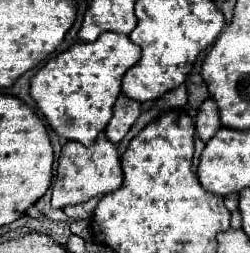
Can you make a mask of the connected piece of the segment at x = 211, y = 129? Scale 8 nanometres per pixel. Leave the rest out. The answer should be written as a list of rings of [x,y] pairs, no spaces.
[[[207,98],[201,108],[199,108],[199,114],[195,118],[195,130],[197,130],[197,136],[207,142],[213,138],[213,134],[221,128],[221,122],[219,122],[219,110],[217,110],[217,104]]]

